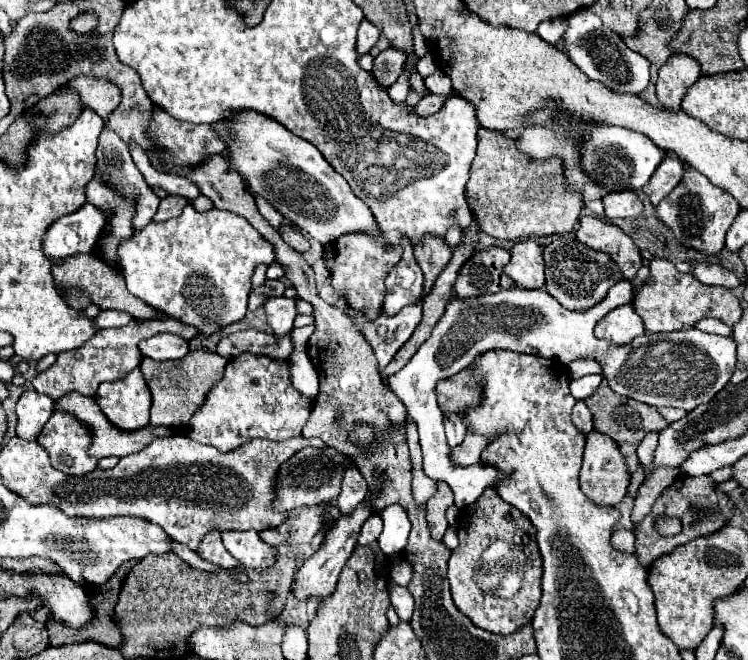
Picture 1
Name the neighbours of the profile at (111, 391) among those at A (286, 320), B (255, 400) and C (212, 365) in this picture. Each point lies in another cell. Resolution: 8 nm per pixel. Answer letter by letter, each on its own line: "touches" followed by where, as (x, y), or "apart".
A: apart
B: apart
C: touches (149, 391)

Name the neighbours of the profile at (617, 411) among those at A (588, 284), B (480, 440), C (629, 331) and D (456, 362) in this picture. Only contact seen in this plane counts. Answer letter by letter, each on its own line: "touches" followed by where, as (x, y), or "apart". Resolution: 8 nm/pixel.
A: apart
B: apart
C: apart
D: touches (626, 395)

